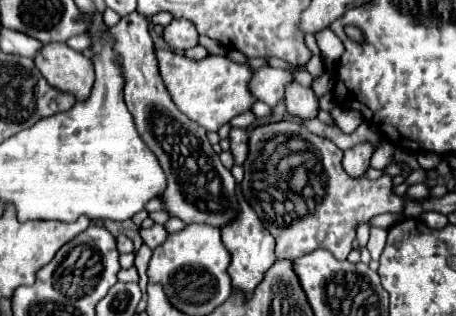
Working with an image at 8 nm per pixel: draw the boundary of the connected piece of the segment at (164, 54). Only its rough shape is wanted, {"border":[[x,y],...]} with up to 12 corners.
{"border":[[155,50],[175,106],[217,132],[255,102],[251,68]]}

